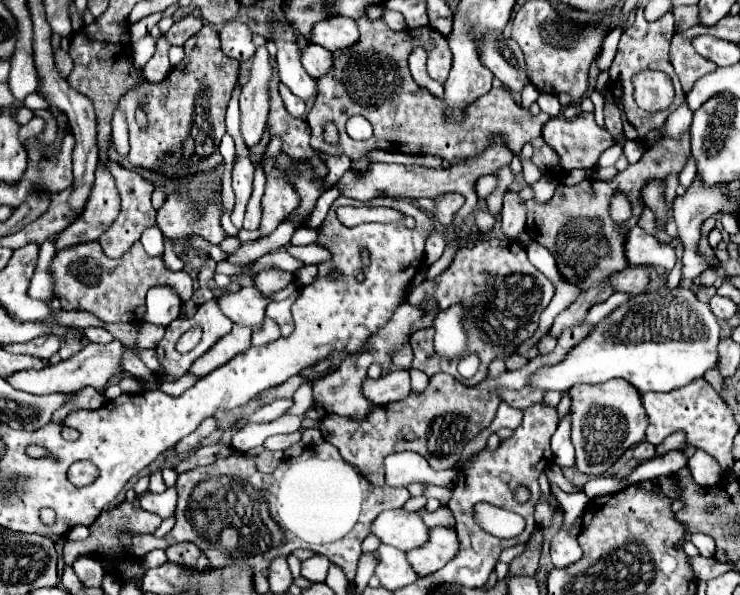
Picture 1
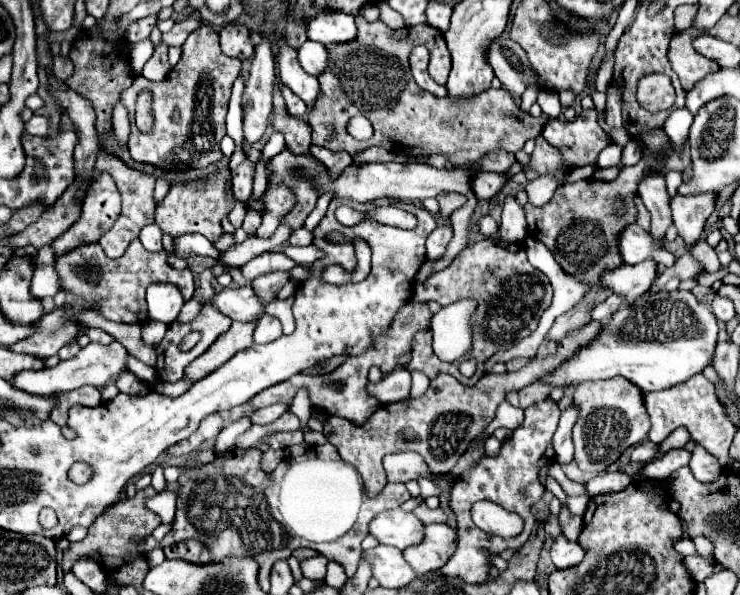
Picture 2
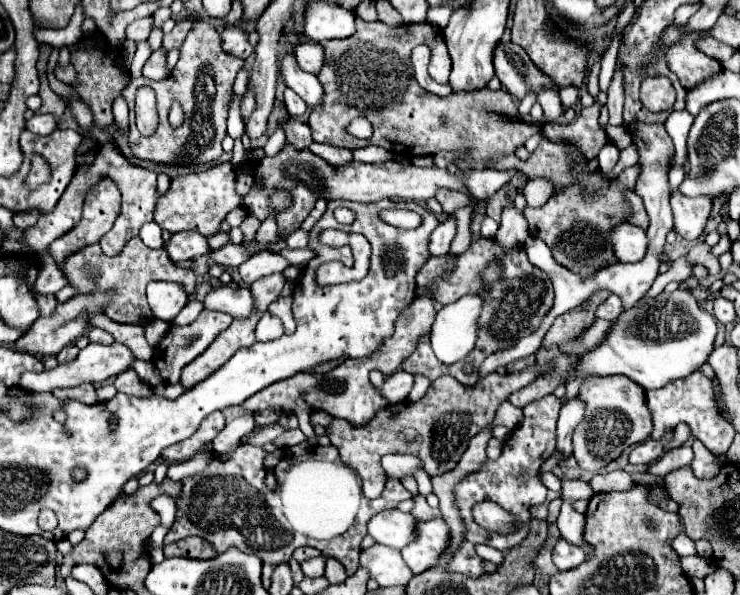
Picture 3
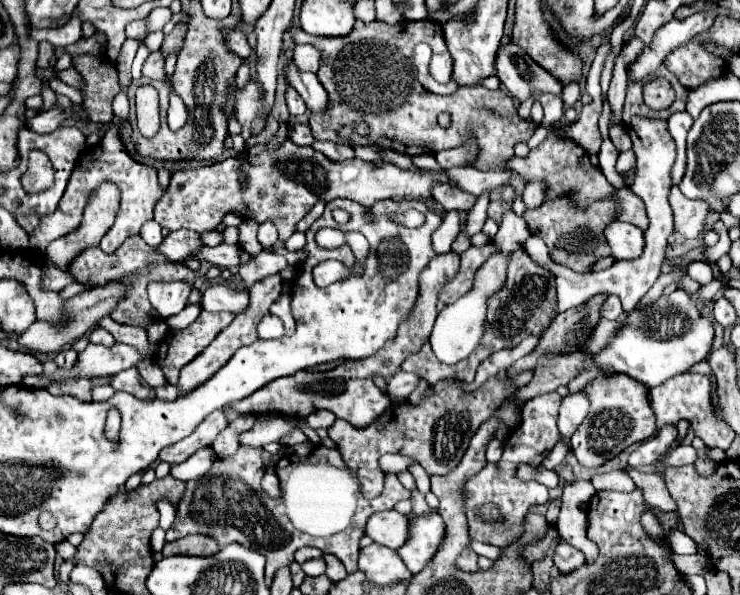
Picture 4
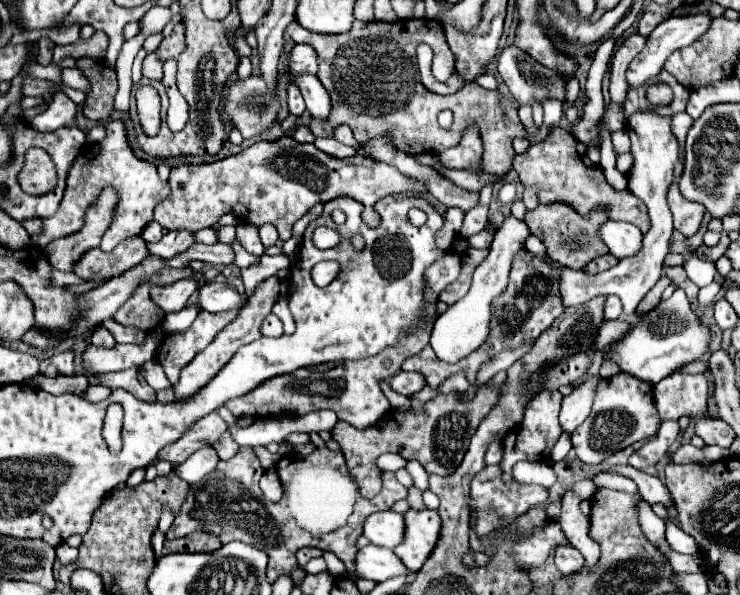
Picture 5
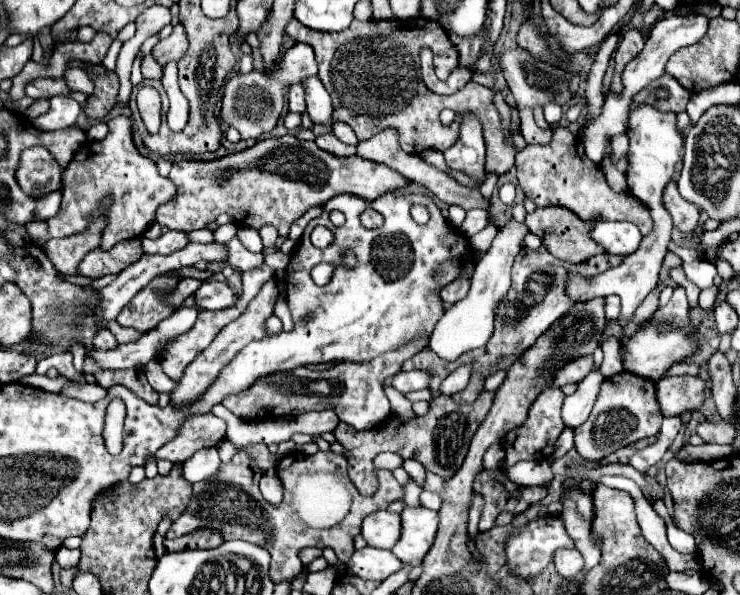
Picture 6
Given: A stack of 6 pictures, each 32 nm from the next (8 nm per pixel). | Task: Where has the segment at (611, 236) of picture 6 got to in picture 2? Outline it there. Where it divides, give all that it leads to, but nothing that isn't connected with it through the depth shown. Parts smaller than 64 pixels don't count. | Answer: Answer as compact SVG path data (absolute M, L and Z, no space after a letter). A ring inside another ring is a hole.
M630 224L618 232L618 252L626 264L638 264L646 258L654 258L662 266L674 264L674 256L664 248L654 248L650 234L636 224Z

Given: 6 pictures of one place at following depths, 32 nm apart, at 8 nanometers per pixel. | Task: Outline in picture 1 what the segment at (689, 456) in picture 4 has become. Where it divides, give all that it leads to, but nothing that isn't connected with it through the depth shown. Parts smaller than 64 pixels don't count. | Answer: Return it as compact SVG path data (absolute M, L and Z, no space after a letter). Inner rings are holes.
M672 450L664 456L656 456L652 460L642 462L632 474L626 476L626 484L634 484L634 482L642 482L646 478L664 478L670 474L676 474L680 468L684 468L688 464L688 456L686 452L680 450Z

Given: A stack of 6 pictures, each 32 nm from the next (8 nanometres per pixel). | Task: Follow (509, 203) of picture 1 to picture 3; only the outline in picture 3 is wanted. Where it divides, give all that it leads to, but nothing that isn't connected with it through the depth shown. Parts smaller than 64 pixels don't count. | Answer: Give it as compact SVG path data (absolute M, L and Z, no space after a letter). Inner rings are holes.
M512 204L506 206L502 212L502 222L500 222L500 228L498 228L494 240L504 250L510 250L510 248L522 246L528 236L530 236L530 232L528 232L526 218Z

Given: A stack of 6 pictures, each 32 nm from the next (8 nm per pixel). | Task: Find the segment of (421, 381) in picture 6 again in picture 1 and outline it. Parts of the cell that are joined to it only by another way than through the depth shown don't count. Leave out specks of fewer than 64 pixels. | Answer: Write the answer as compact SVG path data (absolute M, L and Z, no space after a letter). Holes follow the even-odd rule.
M390 370L382 374L378 380L366 380L362 392L374 404L390 404L396 400L404 400L410 394L410 374L408 370Z

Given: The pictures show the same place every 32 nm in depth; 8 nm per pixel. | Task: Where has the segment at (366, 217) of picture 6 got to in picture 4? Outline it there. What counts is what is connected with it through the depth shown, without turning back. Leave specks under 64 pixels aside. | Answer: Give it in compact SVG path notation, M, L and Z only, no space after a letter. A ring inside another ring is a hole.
M286 138L276 150L270 150L266 144L256 144L224 162L174 172L168 192L154 208L154 220L170 232L180 228L204 232L214 230L224 214L238 212L244 220L258 224L272 220L280 240L286 242L294 234L296 222L302 220L318 200L350 198L366 208L384 198L426 200L432 194L434 182L454 184L444 172L434 170L404 172L394 164L366 162L360 158L334 162L312 146L300 148Z

